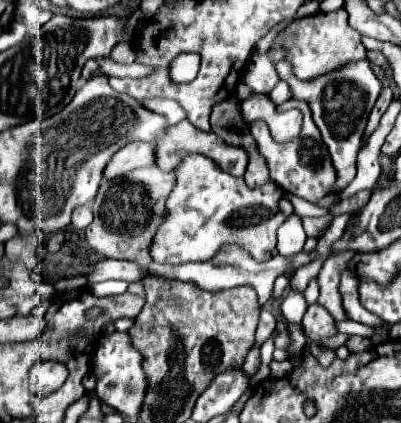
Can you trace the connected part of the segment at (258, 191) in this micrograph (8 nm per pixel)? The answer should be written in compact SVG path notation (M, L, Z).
M199 153L185 155L175 173L177 183L165 201L163 223L149 247L155 263L179 265L187 261L207 261L227 243L241 245L255 261L265 261L265 253L273 253L277 227L287 219L277 209L281 189L275 183L251 189L243 177L221 171L215 161Z

